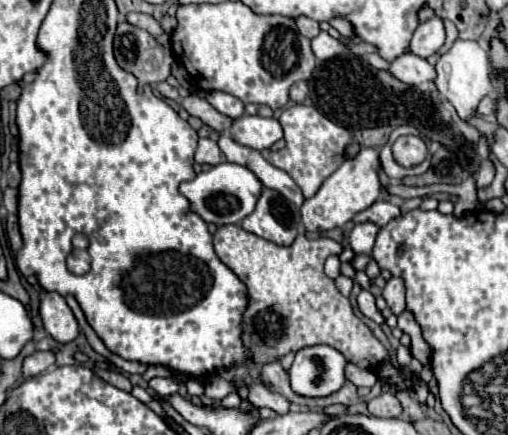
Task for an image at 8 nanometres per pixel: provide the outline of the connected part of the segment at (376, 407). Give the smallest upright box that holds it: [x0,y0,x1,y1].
[367,393,401,417]

